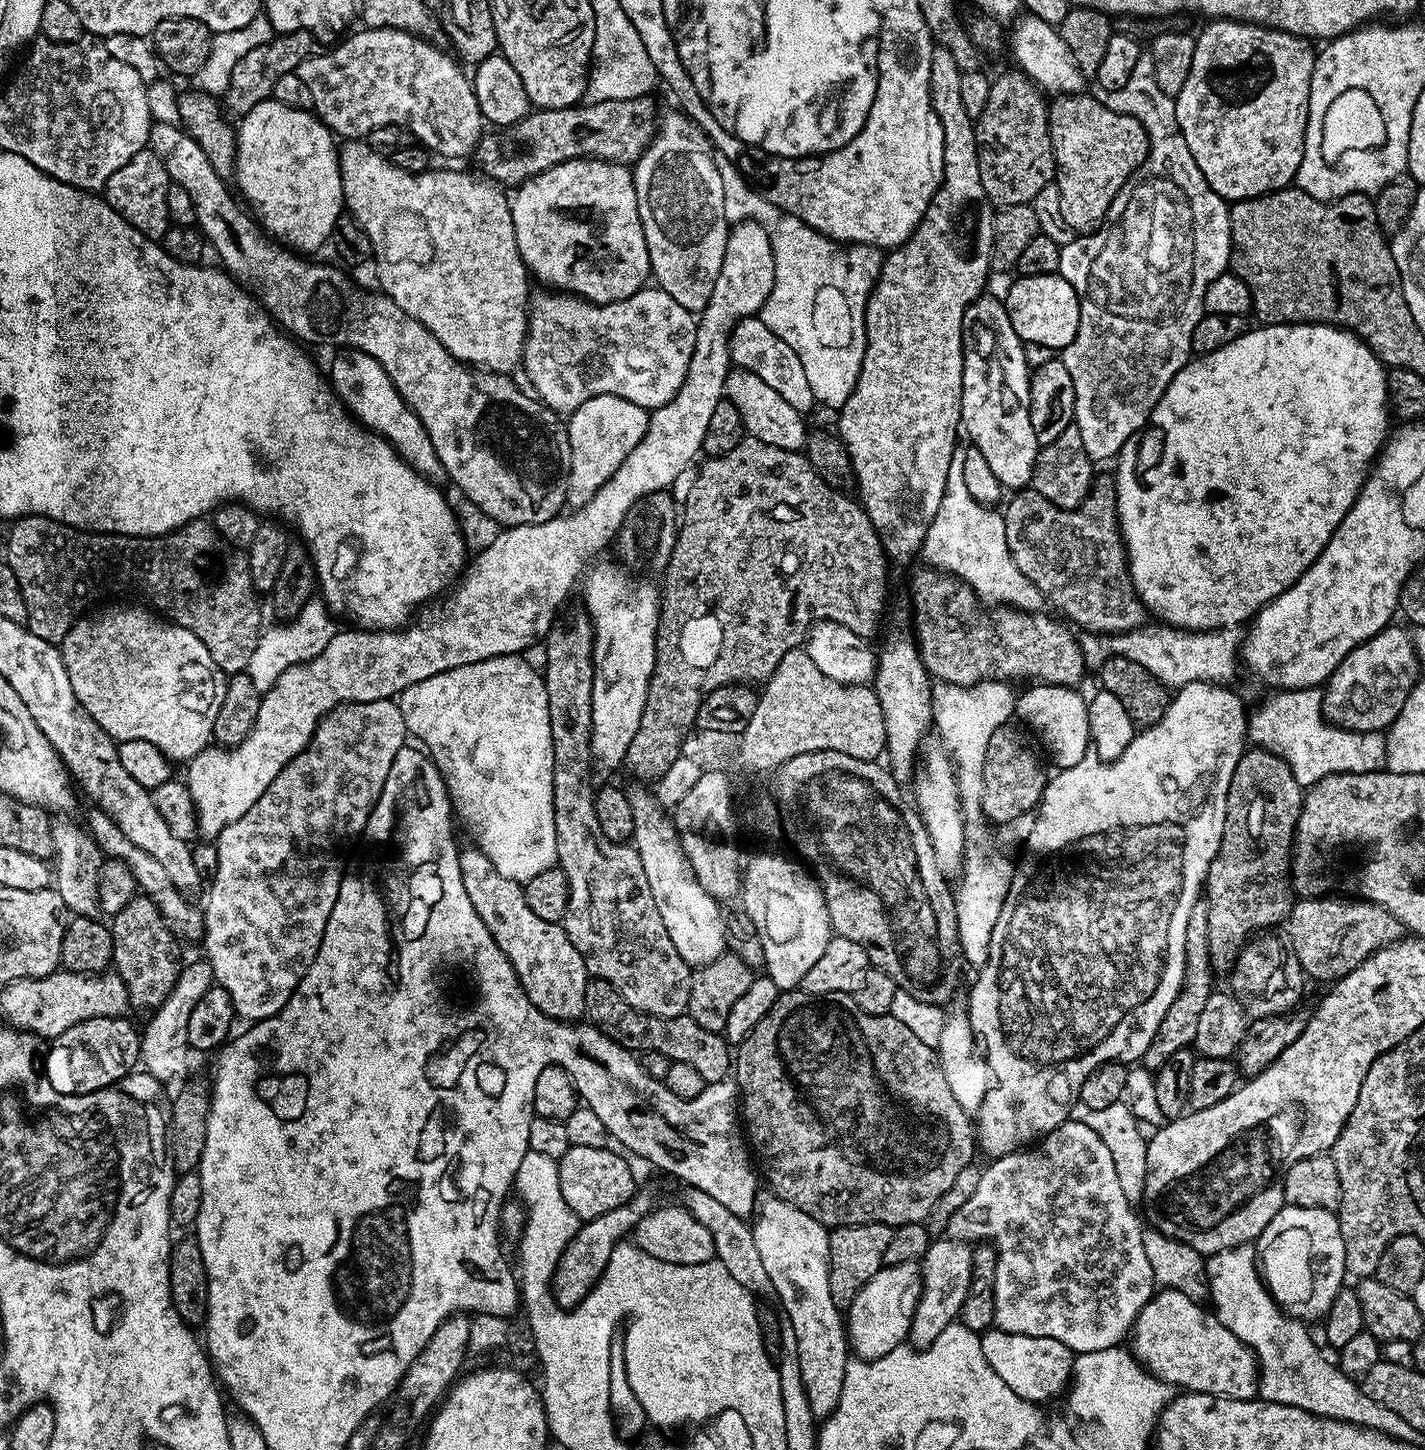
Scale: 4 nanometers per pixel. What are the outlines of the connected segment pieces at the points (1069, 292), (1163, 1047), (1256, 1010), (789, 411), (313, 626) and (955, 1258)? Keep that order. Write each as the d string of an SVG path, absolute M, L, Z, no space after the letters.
M1060 275L1020 276L1008 288L1008 296L1003 297L1004 305L1010 318L1010 326L1018 334L1018 338L1028 346L1037 344L1040 348L1056 348L1062 350L1074 342L1074 334L1078 334L1080 321L1080 299Z
M1203 898L1196 901L1194 910L1187 920L1186 929L1186 962L1184 963L1184 977L1178 998L1170 1004L1170 1010L1166 1010L1166 1018L1158 1026L1150 1046L1144 1052L1142 1064L1149 1070L1155 1070L1170 1058L1170 1054L1178 1054L1178 1050L1194 1045L1194 1033L1198 1031L1198 1018L1202 1015L1202 1009L1206 1007L1206 998L1214 991L1212 984L1214 969L1210 962L1210 910Z
M1264 934L1245 944L1230 973L1232 996L1242 1006L1245 1016L1257 1020L1264 1020L1268 1016L1282 1016L1293 1011L1299 1005L1296 1003L1299 1002L1306 983L1302 966L1292 949L1281 937L1279 940L1272 935L1276 934Z
M733 367L724 383L724 395L737 408L744 423L745 433L749 437L791 452L801 451L805 447L805 417L798 410L794 410L794 406L790 406L790 402L786 402L786 398L778 394L778 390L766 386L766 382L758 378L758 374L748 372L744 368Z
M313 598L306 606L302 606L298 615L287 622L276 622L280 624L274 625L269 632L268 629L261 631L260 641L254 655L250 657L246 671L262 694L272 689L274 682L278 682L278 678L287 668L295 664L305 664L322 654L322 650L326 650L326 642L334 628L332 619L333 613L323 599Z
M938 1238L930 1243L920 1262L923 1290L911 1320L908 1339L916 1349L930 1347L942 1332L949 1331L950 1324L954 1324L960 1315L962 1302L969 1292L970 1274L973 1273L973 1247L967 1241Z

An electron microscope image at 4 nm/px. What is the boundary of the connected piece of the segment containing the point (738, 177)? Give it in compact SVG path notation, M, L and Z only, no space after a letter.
M716 156L718 174L724 172L722 186L728 184L728 212L726 218L732 224L740 224L744 220L755 220L767 228L772 238L774 254L774 286L770 296L766 298L758 315L798 358L802 358L802 367L806 369L806 379L810 381L810 390L814 390L814 398L821 405L832 410L839 410L850 398L854 386L858 382L860 363L866 350L866 330L864 329L864 311L868 305L868 296L872 286L880 277L884 265L885 253L868 244L849 244L841 246L835 240L829 240L818 230L806 226L798 218L781 214L772 205L772 201L760 195L746 179L745 173L736 167L734 160L725 156Z

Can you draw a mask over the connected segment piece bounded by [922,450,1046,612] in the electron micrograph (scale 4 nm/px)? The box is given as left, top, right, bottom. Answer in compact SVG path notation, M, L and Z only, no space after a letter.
M957 450L950 462L950 474L946 478L946 490L938 514L924 539L922 556L931 567L948 572L959 580L965 580L974 591L976 599L984 606L1007 606L1024 612L1039 612L1046 601L1038 586L1018 570L1006 546L1006 526L999 511L991 510L970 496L962 478L964 454Z

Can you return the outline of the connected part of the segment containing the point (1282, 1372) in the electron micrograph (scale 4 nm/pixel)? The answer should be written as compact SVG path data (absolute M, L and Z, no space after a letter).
M1255 1247L1227 1248L1206 1260L1208 1295L1214 1315L1252 1352L1260 1365L1261 1400L1282 1406L1294 1406L1315 1416L1357 1424L1359 1428L1387 1429L1390 1414L1374 1398L1366 1398L1355 1379L1349 1378L1324 1357L1325 1353L1310 1342L1308 1324L1293 1320L1268 1290L1258 1267Z

